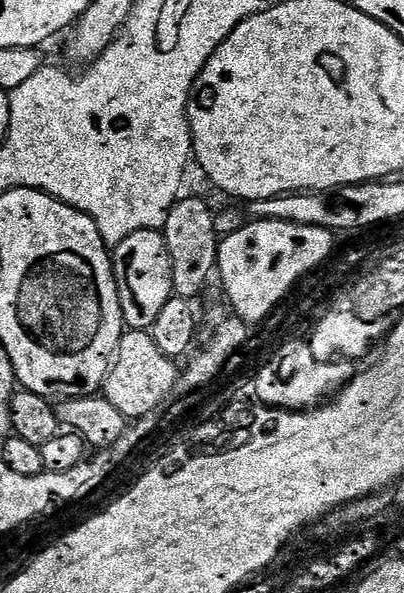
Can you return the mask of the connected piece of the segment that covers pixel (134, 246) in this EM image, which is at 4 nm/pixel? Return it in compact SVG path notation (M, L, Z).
M136 230L112 249L112 263L123 325L130 330L149 330L164 302L174 295L172 262L168 258L166 239L158 230Z

